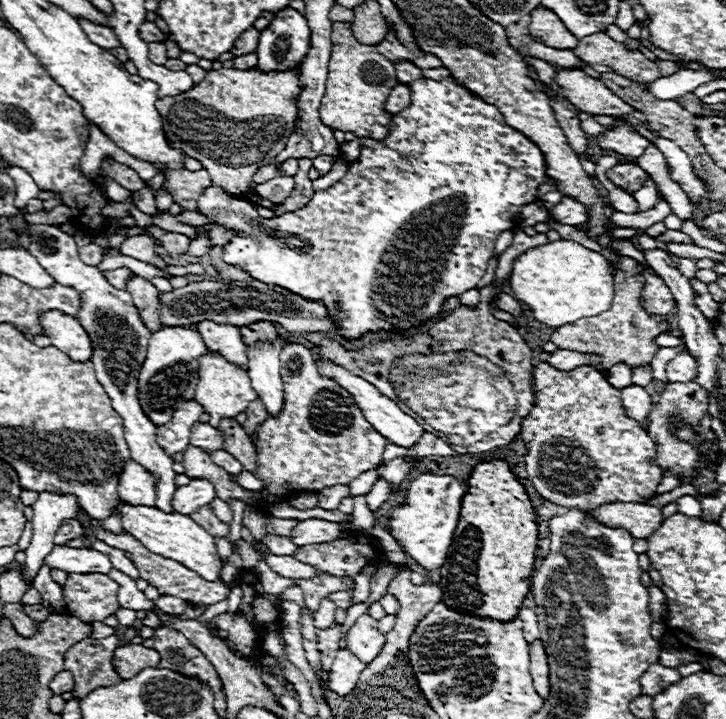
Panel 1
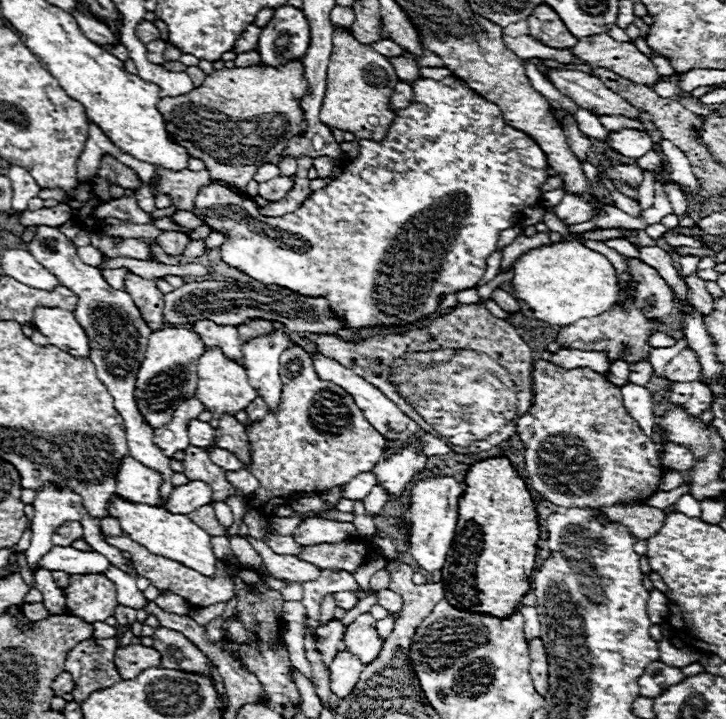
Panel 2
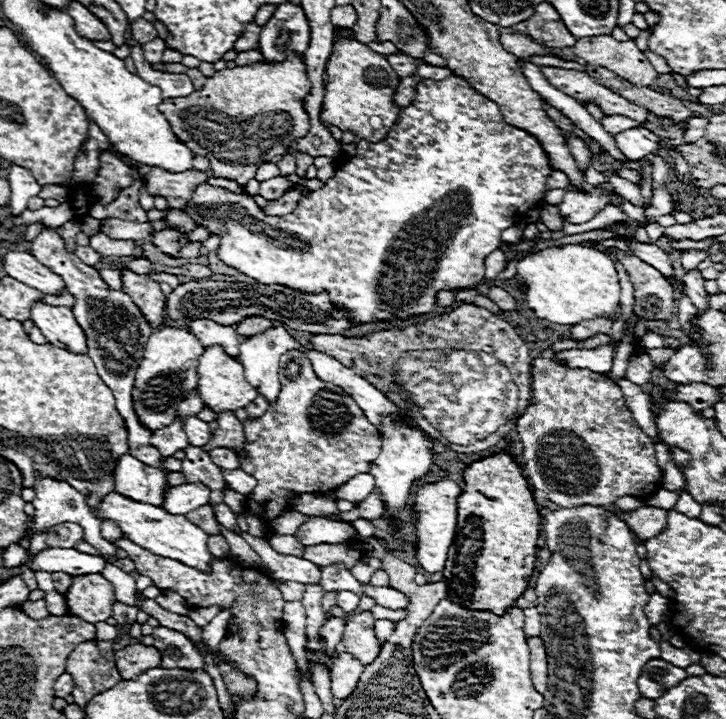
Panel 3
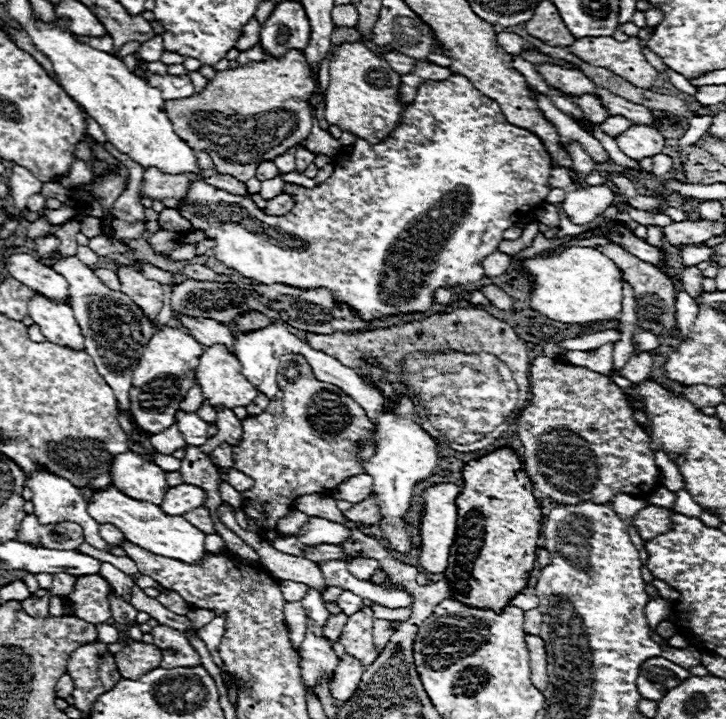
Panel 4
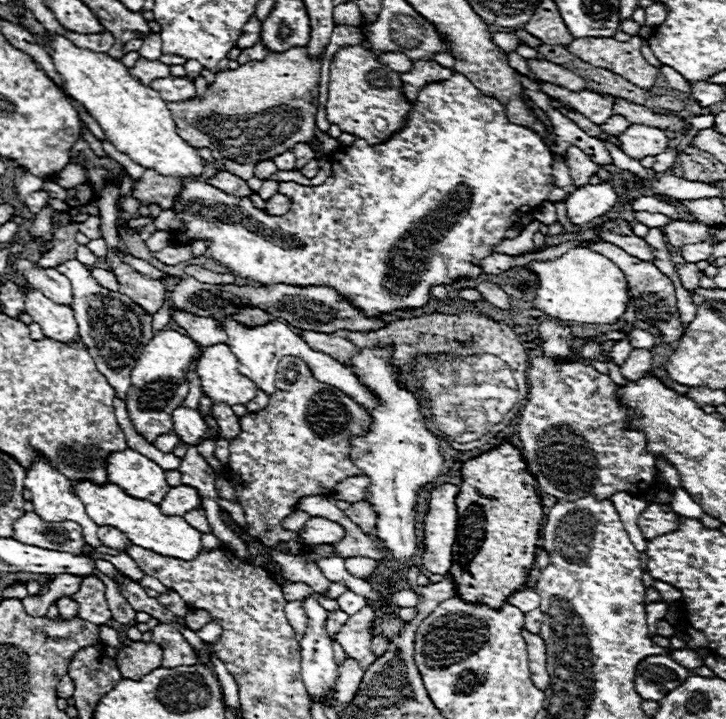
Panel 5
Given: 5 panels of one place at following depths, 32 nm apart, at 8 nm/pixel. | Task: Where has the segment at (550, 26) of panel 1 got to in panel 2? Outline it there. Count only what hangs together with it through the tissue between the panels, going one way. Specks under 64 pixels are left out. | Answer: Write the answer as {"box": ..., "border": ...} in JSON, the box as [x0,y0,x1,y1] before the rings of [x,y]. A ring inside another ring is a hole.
{"box":[528,4,578,48],"border":[[[538,4],[538,8],[534,8],[528,18],[528,34],[550,48],[572,48],[578,42],[548,4]]]}

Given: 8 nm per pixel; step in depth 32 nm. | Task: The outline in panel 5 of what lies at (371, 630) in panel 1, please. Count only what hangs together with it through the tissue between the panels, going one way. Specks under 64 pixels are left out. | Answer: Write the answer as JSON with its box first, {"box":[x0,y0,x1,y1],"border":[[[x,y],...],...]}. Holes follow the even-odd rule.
{"box":[334,606,374,670],"border":[[[372,606],[362,608],[360,612],[348,618],[348,622],[340,628],[340,632],[334,638],[334,642],[338,642],[344,648],[346,658],[354,658],[362,670],[374,664],[374,654],[370,650],[372,636],[368,632],[372,616],[374,616]]]}

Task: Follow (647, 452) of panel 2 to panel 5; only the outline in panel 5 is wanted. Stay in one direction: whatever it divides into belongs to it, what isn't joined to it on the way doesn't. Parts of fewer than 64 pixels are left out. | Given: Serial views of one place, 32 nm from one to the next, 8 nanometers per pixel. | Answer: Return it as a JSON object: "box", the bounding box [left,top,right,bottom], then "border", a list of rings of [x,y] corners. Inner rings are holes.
{"box":[518,356,656,500],"border":[[[538,356],[528,366],[528,398],[520,410],[518,434],[522,440],[524,456],[532,476],[538,480],[540,492],[546,492],[558,500],[578,500],[582,496],[596,494],[598,498],[610,498],[614,492],[630,492],[634,496],[646,496],[656,484],[656,458],[646,450],[646,438],[640,432],[624,430],[626,410],[614,398],[616,384],[608,374],[598,372],[592,364],[566,362],[556,358]]]}

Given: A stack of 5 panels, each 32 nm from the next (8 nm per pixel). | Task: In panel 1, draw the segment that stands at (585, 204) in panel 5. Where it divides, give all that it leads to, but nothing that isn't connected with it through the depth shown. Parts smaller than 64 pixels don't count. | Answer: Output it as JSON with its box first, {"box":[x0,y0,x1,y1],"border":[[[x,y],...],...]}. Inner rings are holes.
{"box":[550,196,588,226],"border":[[[564,196],[562,202],[556,204],[550,212],[558,222],[568,224],[568,226],[576,226],[588,220],[588,208],[572,196]]]}

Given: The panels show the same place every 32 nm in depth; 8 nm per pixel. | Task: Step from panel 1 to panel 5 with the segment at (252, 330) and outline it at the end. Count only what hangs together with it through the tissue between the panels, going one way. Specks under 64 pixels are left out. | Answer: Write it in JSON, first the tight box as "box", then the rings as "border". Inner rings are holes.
{"box":[236,306,270,324],"border":[[[256,306],[238,308],[236,318],[242,320],[244,324],[266,324],[266,320],[270,320],[270,316],[266,316],[266,312],[260,310],[260,308],[256,308]]]}

